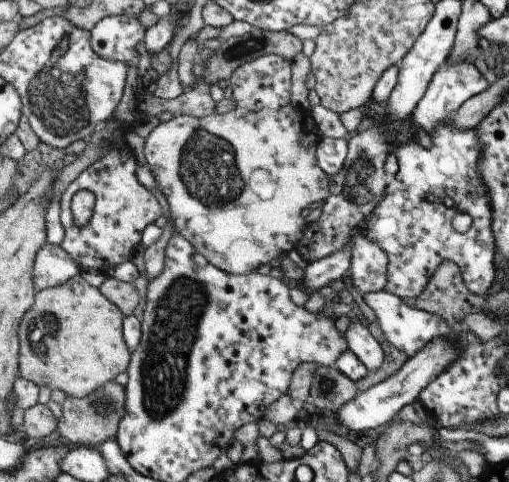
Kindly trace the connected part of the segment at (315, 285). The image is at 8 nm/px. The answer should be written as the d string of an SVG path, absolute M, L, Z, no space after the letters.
M352 235L342 250L306 264L300 281L305 292L310 295L321 287L329 285L331 281L337 281L339 277L343 277L343 273L350 266L351 241Z

